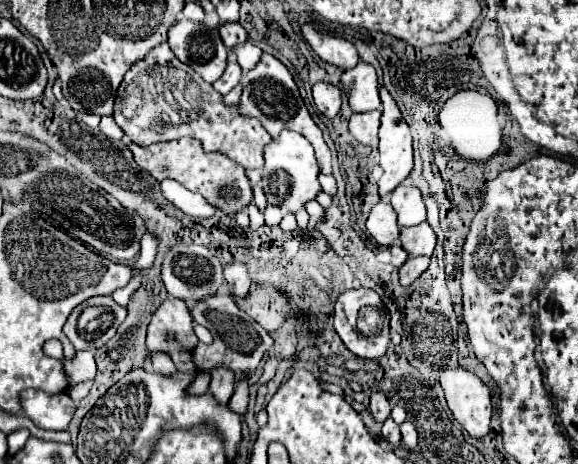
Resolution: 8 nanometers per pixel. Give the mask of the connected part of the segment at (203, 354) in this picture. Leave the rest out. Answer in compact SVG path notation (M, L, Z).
M226 291L216 293L216 295L208 297L206 301L194 303L192 315L194 315L196 323L204 325L214 335L212 345L200 343L194 349L194 363L200 371L210 371L212 367L224 367L236 375L236 381L238 381L238 377L242 377L242 373L246 373L246 377L250 377L256 371L258 363L262 361L262 355L274 345L272 335L266 333L266 329L262 329L250 315L246 315Z

